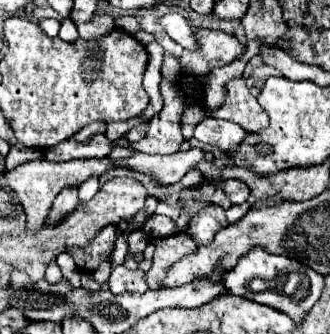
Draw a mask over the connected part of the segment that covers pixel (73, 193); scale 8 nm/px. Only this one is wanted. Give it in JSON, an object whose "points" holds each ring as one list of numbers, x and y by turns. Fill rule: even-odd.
{"points":[[62,188,62,192,56,196,52,210,48,214,50,222,56,222,60,216,66,216,66,212,72,212,72,208,78,204,78,188]]}

